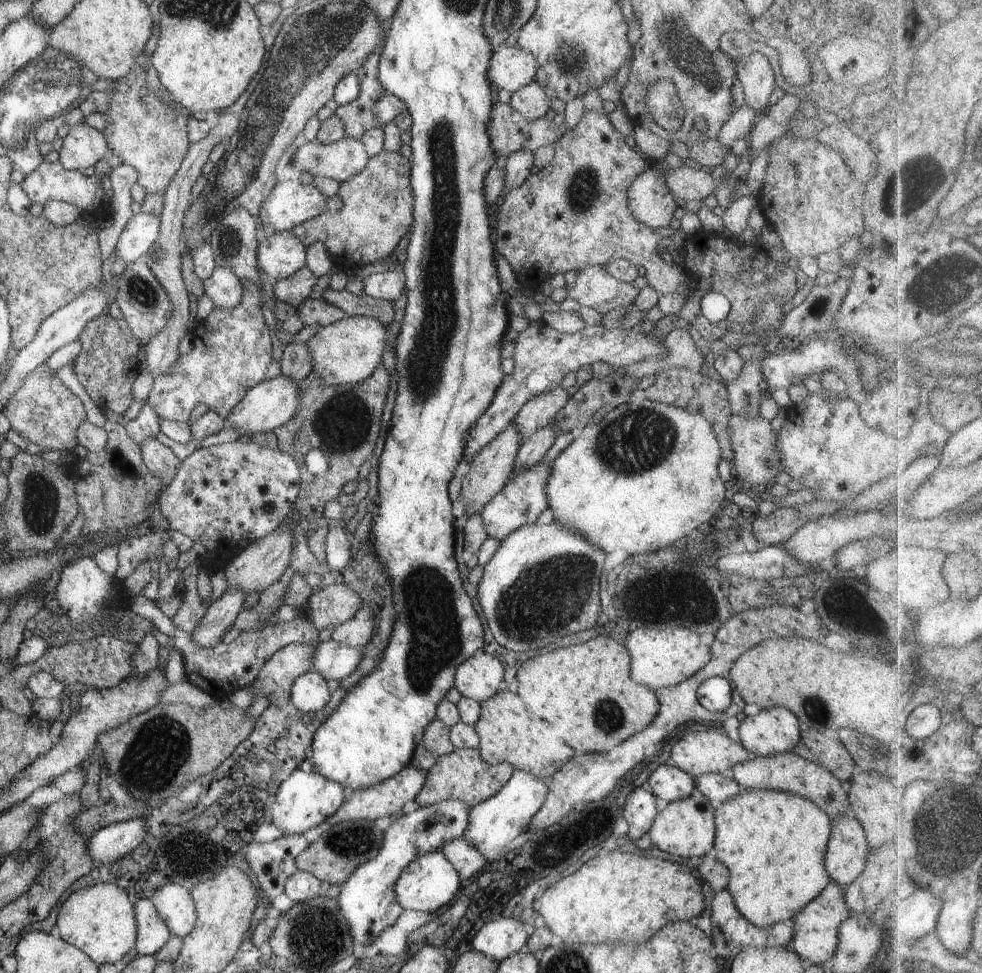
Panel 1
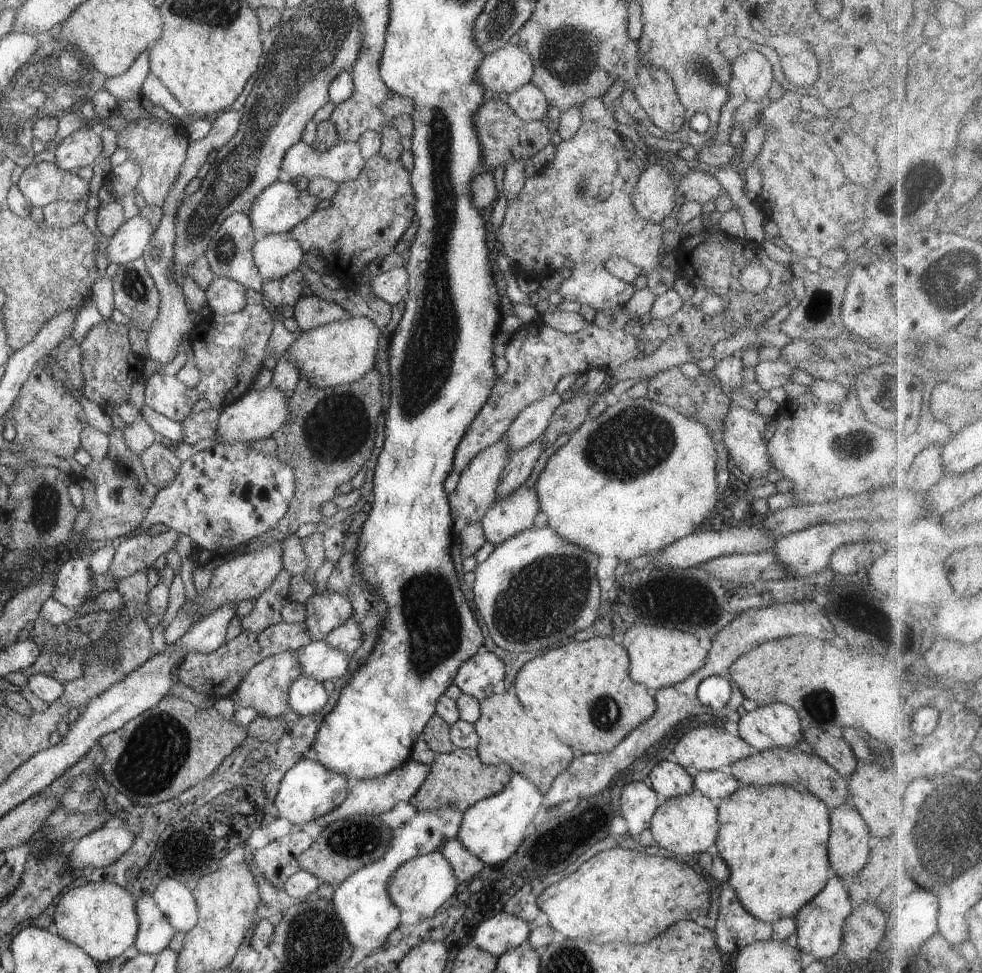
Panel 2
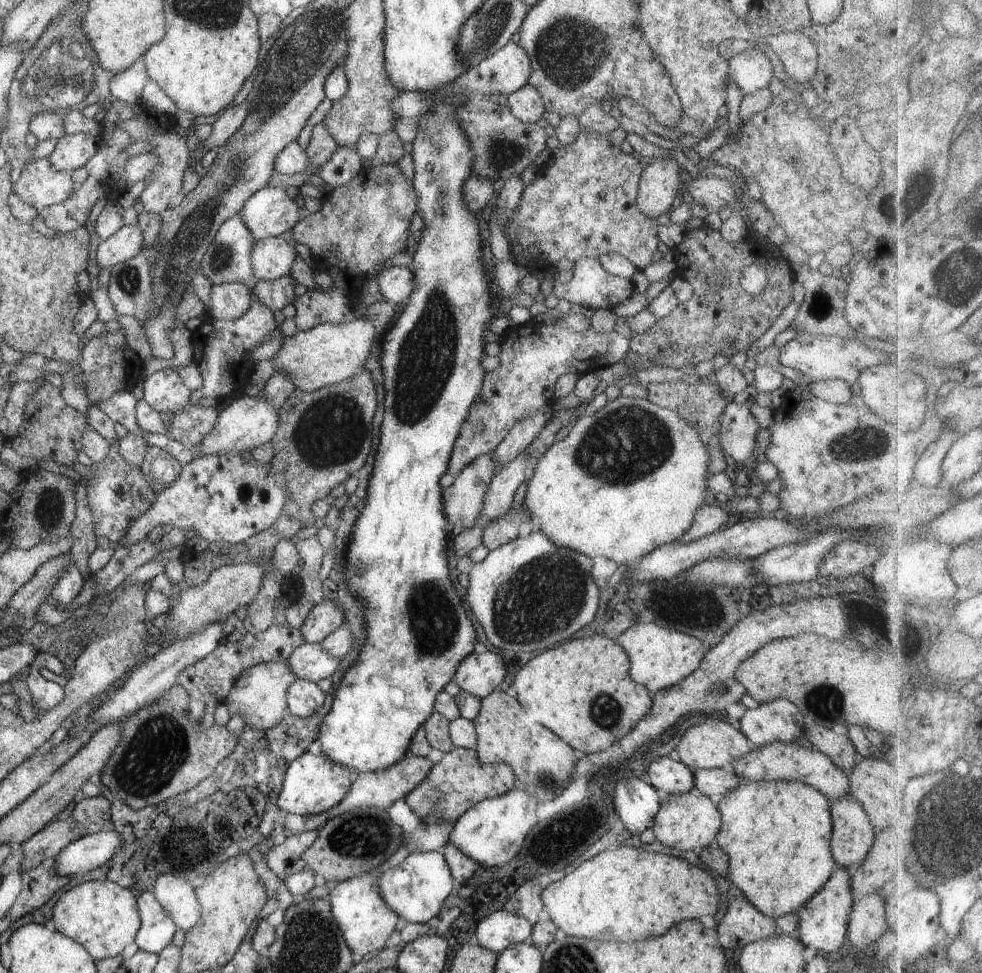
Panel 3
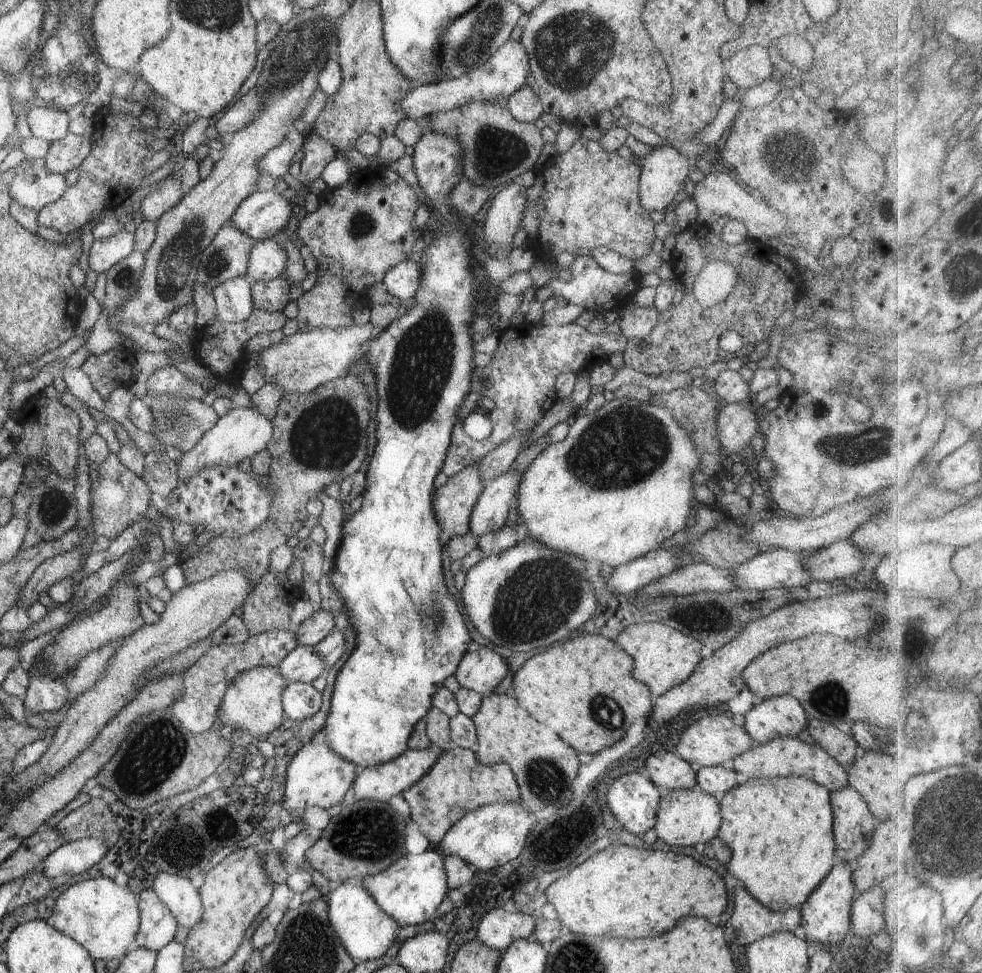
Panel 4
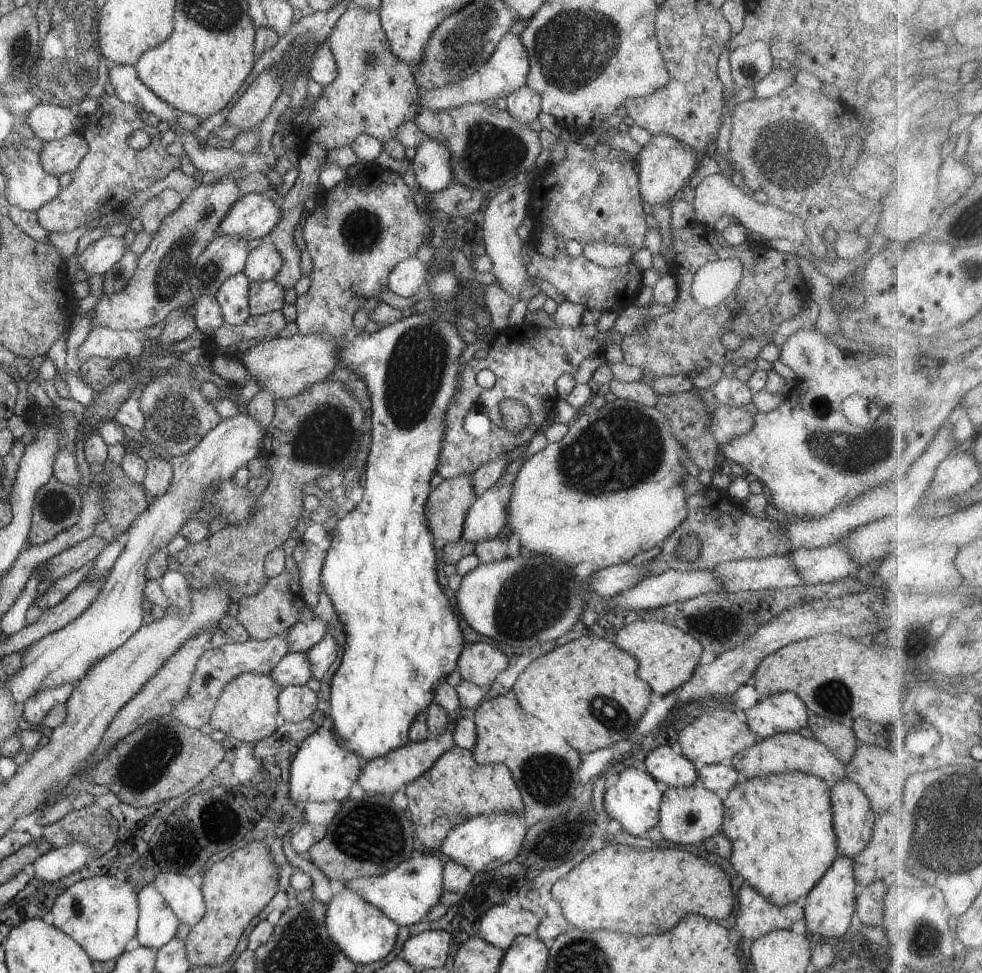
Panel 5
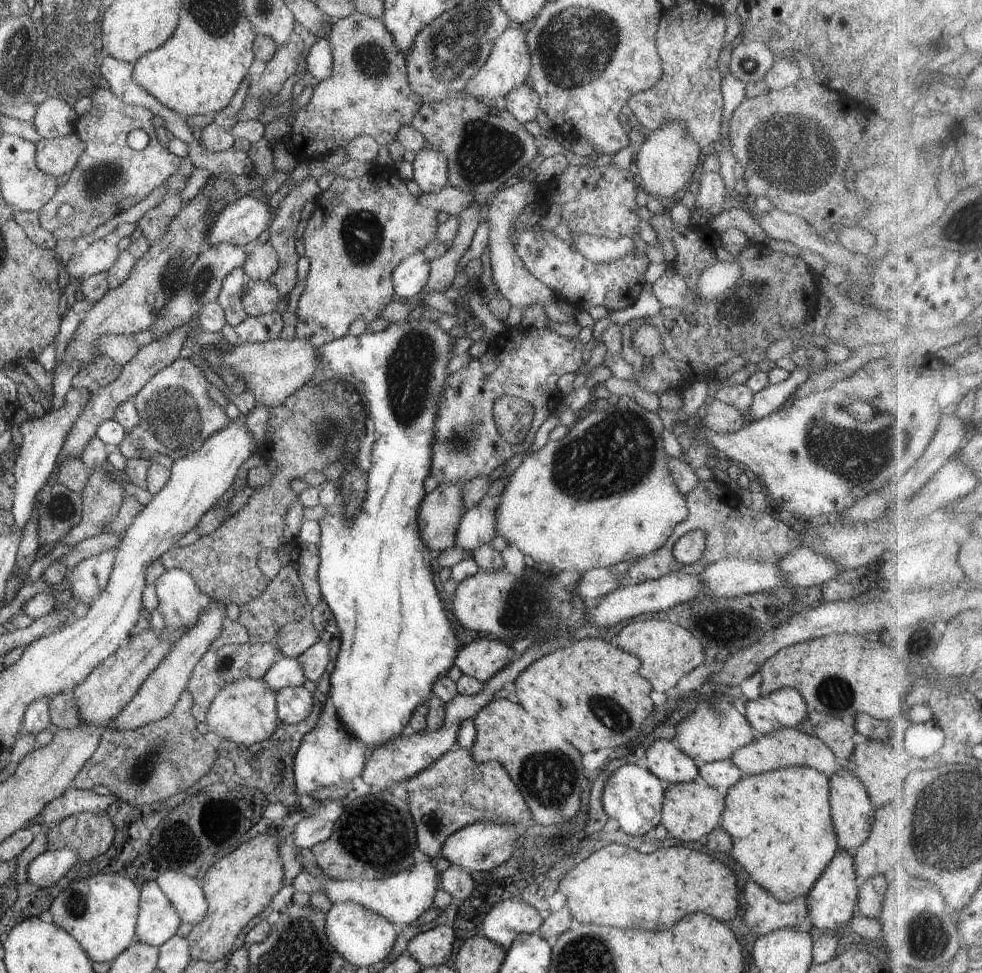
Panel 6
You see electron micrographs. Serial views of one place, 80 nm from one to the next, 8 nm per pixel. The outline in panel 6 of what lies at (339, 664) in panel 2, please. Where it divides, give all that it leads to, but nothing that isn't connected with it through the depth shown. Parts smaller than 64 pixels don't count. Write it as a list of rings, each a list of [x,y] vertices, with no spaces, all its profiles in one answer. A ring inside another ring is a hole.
[[[283,656],[268,669],[268,672],[261,679],[277,693],[290,686],[302,686],[305,674],[297,658],[291,659]]]

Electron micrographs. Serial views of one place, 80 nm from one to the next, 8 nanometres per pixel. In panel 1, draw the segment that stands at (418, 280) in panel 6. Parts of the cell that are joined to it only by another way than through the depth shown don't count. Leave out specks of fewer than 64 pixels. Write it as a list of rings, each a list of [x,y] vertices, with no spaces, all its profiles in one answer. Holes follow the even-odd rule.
[[[395,270],[373,274],[365,279],[363,294],[375,299],[396,302],[405,290],[405,274]]]

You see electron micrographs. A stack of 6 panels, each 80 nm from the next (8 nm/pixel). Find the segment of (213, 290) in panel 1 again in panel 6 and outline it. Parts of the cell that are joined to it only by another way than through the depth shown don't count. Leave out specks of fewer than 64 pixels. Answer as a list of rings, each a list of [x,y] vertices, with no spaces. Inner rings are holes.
[[[238,267],[226,275],[223,280],[217,302],[224,311],[225,321],[228,325],[239,325],[248,317],[241,301],[241,294],[249,279],[243,267]]]

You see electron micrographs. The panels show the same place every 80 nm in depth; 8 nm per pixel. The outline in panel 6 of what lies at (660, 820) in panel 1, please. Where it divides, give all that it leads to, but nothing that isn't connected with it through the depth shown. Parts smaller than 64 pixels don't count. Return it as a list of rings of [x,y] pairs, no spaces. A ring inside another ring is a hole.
[[[702,778],[687,783],[665,783],[661,824],[667,834],[679,842],[703,841],[707,834],[721,826],[725,809],[725,795]]]

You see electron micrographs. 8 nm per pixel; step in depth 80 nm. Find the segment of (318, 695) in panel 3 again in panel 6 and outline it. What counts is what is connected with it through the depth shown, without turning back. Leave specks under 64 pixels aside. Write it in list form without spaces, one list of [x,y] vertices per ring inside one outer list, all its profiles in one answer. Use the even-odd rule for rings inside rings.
[[[303,686],[279,690],[276,693],[279,722],[285,725],[302,722],[310,714],[314,701],[313,694]]]

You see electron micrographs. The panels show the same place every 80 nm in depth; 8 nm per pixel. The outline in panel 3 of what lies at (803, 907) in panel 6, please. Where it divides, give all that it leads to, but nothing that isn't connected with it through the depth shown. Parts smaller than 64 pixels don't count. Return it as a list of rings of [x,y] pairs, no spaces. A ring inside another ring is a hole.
[[[732,884],[728,892],[728,912],[717,925],[716,930],[719,934],[719,941],[726,950],[740,950],[748,943],[760,939],[767,939],[781,934],[792,934],[799,925],[799,916],[796,913],[785,914],[778,918],[765,915],[758,907],[755,907],[747,898],[738,890],[738,887]]]

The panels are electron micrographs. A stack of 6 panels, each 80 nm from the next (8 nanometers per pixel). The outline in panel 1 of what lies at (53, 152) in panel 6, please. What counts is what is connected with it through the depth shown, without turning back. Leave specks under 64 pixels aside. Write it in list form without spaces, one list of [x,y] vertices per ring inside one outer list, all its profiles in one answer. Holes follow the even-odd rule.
[[[80,122],[70,127],[69,133],[63,138],[59,161],[66,170],[82,171],[110,154],[108,147],[103,131]]]

